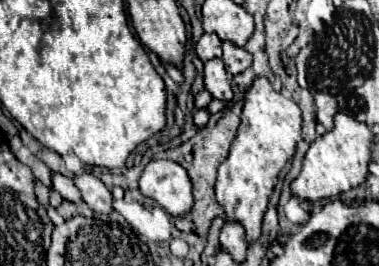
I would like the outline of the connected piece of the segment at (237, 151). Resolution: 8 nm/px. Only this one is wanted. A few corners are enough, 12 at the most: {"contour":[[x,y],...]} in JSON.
{"contour":[[266,76],[244,94],[218,168],[228,220],[260,238],[302,116]]}

